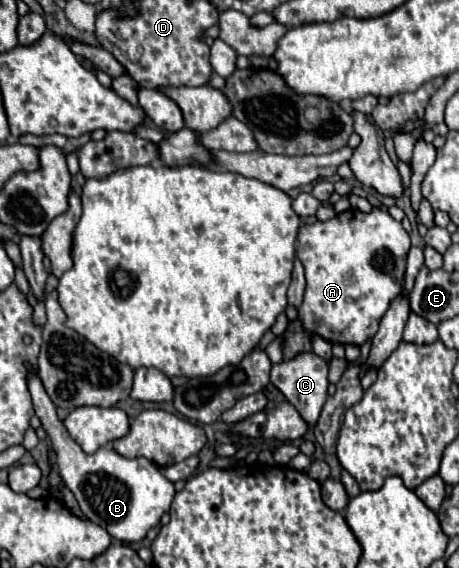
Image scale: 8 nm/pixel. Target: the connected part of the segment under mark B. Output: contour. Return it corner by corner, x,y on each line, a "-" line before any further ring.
35,373
29,375
29,391
33,397
35,413
41,419
41,427
45,429
55,451
57,471
65,485
73,491
83,515
89,521
107,529
113,539
119,539
123,543
141,541
147,531
159,523
163,513
169,511
169,505
175,497
173,483
165,479
161,469
145,457
127,459
111,447
101,447
93,455
83,453
81,447
69,437
63,421
57,417
55,405
51,403
49,395
41,385
41,379

